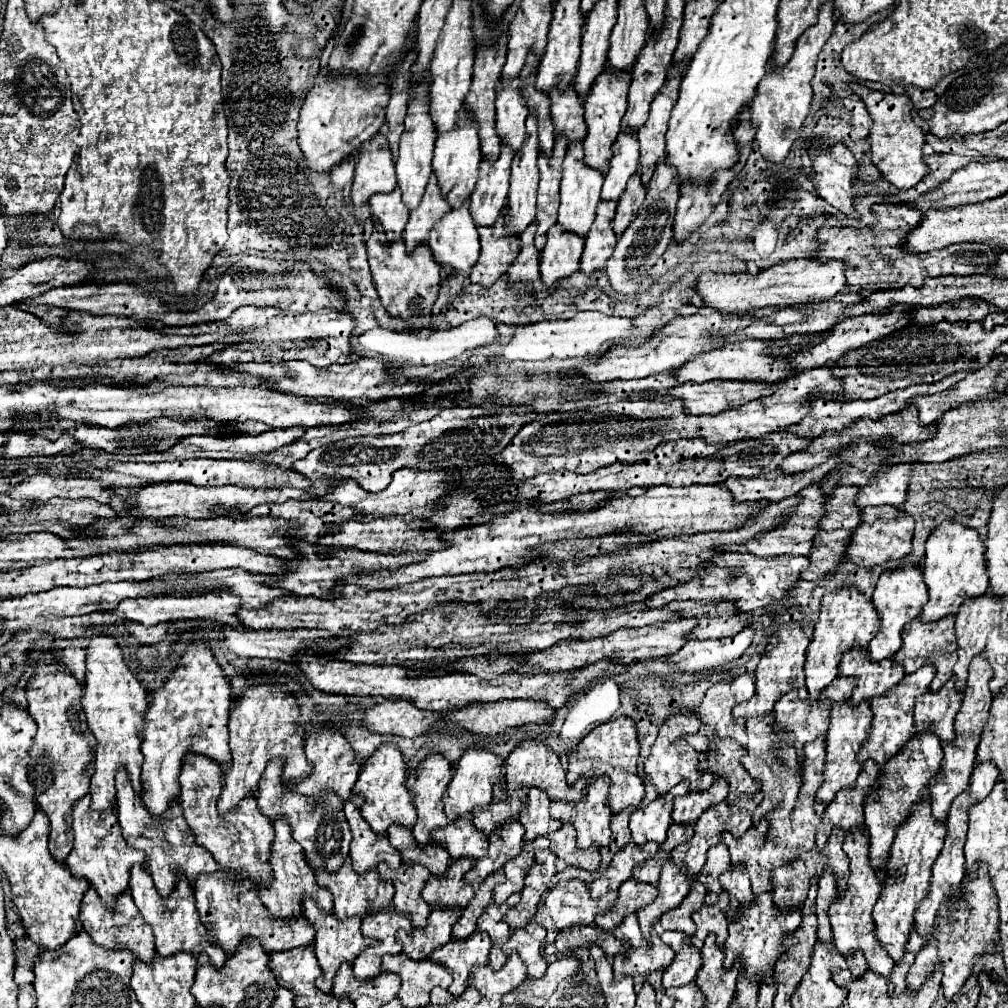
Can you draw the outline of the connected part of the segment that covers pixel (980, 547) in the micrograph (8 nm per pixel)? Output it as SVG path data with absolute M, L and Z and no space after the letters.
M944 521L940 523L926 541L924 555L924 583L928 587L928 603L922 609L922 621L938 621L950 613L958 613L958 607L966 597L980 597L988 591L988 573L984 559L984 543L974 527Z

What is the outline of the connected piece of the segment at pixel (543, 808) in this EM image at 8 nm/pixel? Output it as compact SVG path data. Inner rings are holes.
M538 787L528 789L526 807L520 813L520 823L526 829L526 833L524 833L526 841L532 841L538 835L546 835L548 831L556 831L562 827L560 821L550 817L548 805L550 805L550 799L542 789L538 789Z

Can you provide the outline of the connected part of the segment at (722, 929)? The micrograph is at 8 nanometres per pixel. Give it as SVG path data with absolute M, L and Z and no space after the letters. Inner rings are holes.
M722 889L720 897L714 905L702 905L700 911L696 911L692 915L692 919L696 923L696 933L694 933L696 939L704 941L706 933L716 933L718 935L718 947L724 945L724 941L728 937L728 931L726 931L728 929L728 917L722 911L722 907L726 907L726 905L728 905L728 893L726 893L726 889Z

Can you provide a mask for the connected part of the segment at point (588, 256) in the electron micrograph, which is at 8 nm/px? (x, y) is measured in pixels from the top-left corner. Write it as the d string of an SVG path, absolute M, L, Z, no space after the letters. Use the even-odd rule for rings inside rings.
M600 199L598 203L596 219L594 225L590 227L590 233L586 235L584 253L580 259L580 271L584 275L592 275L594 271L602 269L614 251L616 235L612 231L612 219L616 213L616 205L618 201L604 201L604 199Z

